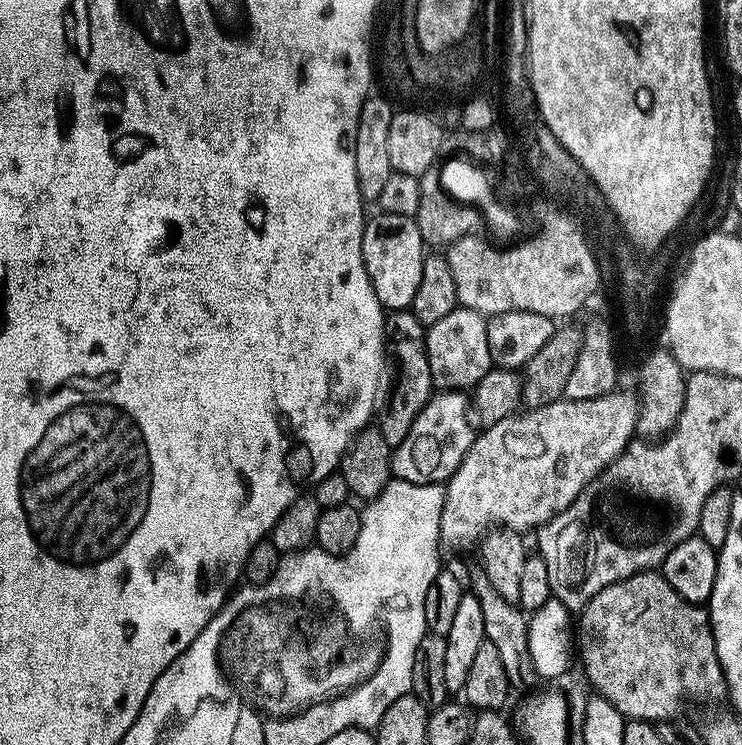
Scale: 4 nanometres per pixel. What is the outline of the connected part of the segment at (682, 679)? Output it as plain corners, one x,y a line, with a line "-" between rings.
656,570
647,572
635,572
630,578
614,582
610,586
606,586
598,594
594,594
594,598
590,598
590,602
585,608
579,609
580,616
580,640
578,636
578,660
584,663
584,672
588,675
588,680
592,683
591,691
595,695
606,698
606,702
610,702
610,706
618,709
622,715
628,720
646,720
649,722
672,722
677,719
676,716
680,712
680,707
684,704
684,699
689,696
692,700
724,700
726,689
724,687
724,675
722,674
722,666
718,662
718,654
714,646
714,634
712,626
708,623
708,613
699,604
692,604
686,598
682,598
674,590
674,586
670,586
670,582
666,582
666,578

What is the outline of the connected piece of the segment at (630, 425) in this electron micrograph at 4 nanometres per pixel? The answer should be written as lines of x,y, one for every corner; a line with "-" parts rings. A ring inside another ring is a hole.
613,390
607,392
604,396
598,398
590,398
589,400
569,400
561,398
550,402
541,408
530,408
521,411
519,414
507,416
502,422
497,424
489,424
483,429
484,433
477,435
473,439
470,450
466,454
466,458
462,458
462,462
458,466
458,470
454,470
454,474
446,481
444,489
444,509
442,510
442,518
440,519
440,542
445,549
448,548
468,548
477,543
483,537
484,533
489,531
490,526
503,526
505,529
527,533
527,528
531,530
539,529
541,524
552,520
562,510
566,510
566,506
570,506
570,502
574,502
578,498
578,494
588,483
595,480
604,467
611,462
615,456
620,456
622,450
636,436
636,419
640,413
640,406
635,395
632,396
628,392
620,392
621,390

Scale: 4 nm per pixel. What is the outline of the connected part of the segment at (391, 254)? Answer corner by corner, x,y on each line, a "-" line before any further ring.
380,212
364,225
362,234
362,258
370,286
378,294
378,302
385,310
408,310
414,302
414,293
422,278
422,262
426,245
415,219
402,214

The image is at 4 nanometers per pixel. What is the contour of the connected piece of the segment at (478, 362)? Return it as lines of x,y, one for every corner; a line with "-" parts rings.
459,306
427,329
424,341
433,389
445,392
471,390
478,381
486,378
494,366
490,358
490,342
486,342
487,329
488,320
481,312

